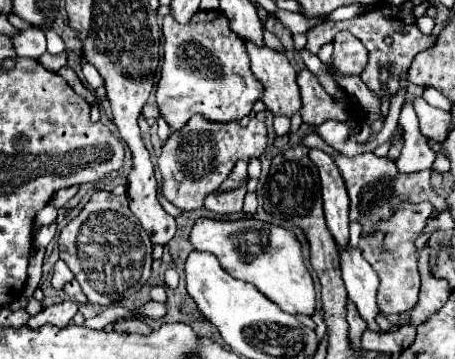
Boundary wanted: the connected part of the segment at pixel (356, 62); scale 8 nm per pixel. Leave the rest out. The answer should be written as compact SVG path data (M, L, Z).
M341 31L337 33L333 45L335 45L333 53L335 69L347 75L361 75L363 67L367 65L367 49L363 47L363 43L349 31Z

